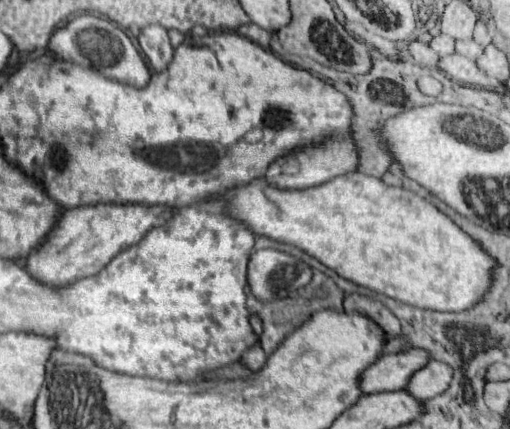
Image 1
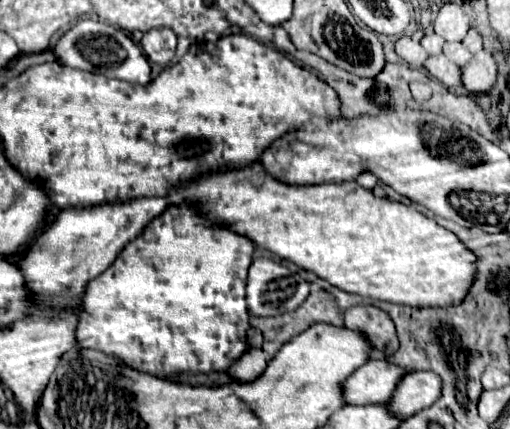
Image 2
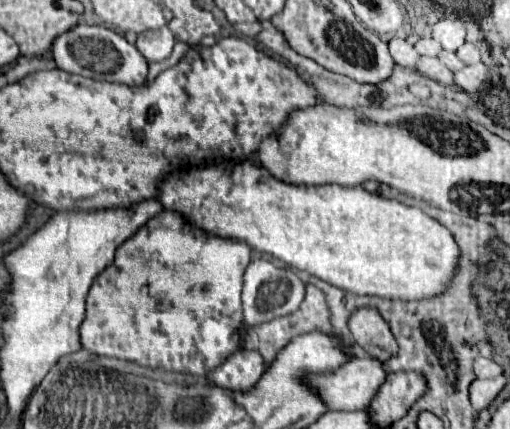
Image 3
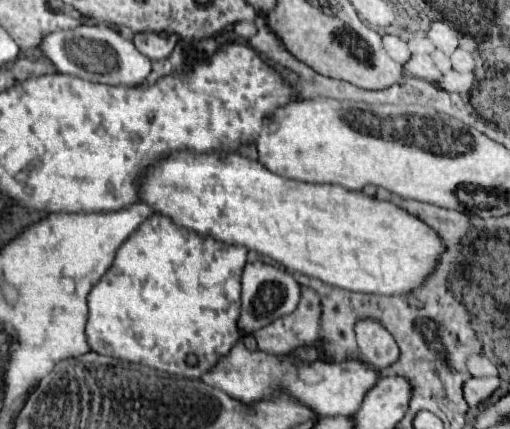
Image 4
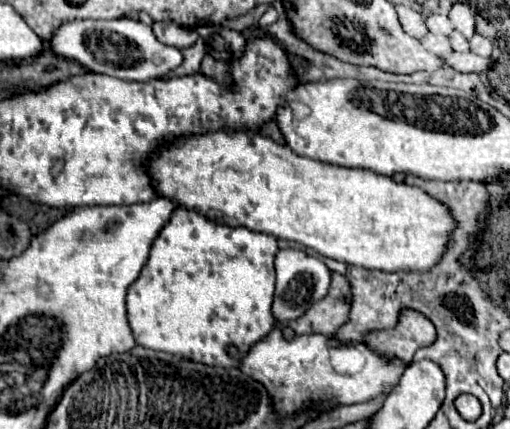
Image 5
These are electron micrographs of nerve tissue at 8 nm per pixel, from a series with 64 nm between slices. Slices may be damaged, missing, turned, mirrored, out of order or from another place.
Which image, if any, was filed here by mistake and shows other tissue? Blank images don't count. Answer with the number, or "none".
none

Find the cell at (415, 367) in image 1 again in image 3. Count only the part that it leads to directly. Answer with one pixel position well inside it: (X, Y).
(353, 388)

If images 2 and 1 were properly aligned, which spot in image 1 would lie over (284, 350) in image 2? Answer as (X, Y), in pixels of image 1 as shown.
(285, 345)

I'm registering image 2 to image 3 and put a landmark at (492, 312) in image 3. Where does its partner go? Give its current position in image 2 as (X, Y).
(494, 315)

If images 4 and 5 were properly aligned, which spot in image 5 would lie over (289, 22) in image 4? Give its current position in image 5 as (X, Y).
(313, 7)

